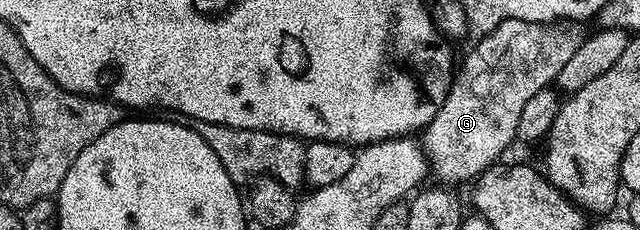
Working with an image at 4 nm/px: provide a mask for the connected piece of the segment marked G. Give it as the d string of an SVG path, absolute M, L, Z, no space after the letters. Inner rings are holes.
M506 19L502 23L498 23L498 27L494 27L491 31L489 31L489 33L483 34L483 36L479 38L481 41L478 42L477 45L474 46L473 49L470 50L469 53L465 55L464 62L462 62L461 65L459 62L458 68L455 70L454 76L452 78L452 86L448 88L448 94L446 95L446 99L442 103L442 107L438 111L438 115L434 115L434 119L432 120L432 122L430 122L430 124L426 126L426 128L423 130L422 133L422 148L424 151L424 155L425 157L428 158L430 162L430 169L431 172L434 174L434 177L436 173L437 179L440 180L437 182L448 183L444 181L468 181L468 180L469 180L468 182L471 182L473 179L479 177L480 174L483 173L485 169L489 169L491 165L497 164L497 162L499 162L501 158L503 158L500 156L502 156L503 153L507 151L508 144L510 143L513 144L513 142L516 141L516 132L518 131L518 118L522 116L522 107L526 107L527 101L530 98L532 98L532 96L538 95L538 91L542 91L543 89L549 88L549 86L551 86L553 82L555 82L556 76L558 75L558 71L562 71L562 67L566 67L566 62L568 62L569 59L571 59L571 57L574 56L574 51L578 51L578 47L580 46L580 42L582 40L582 32L580 33L580 29L576 25L564 25L561 27L561 29L552 29L552 28L556 28L556 27L549 27L547 24L538 21L523 21L522 19Z

